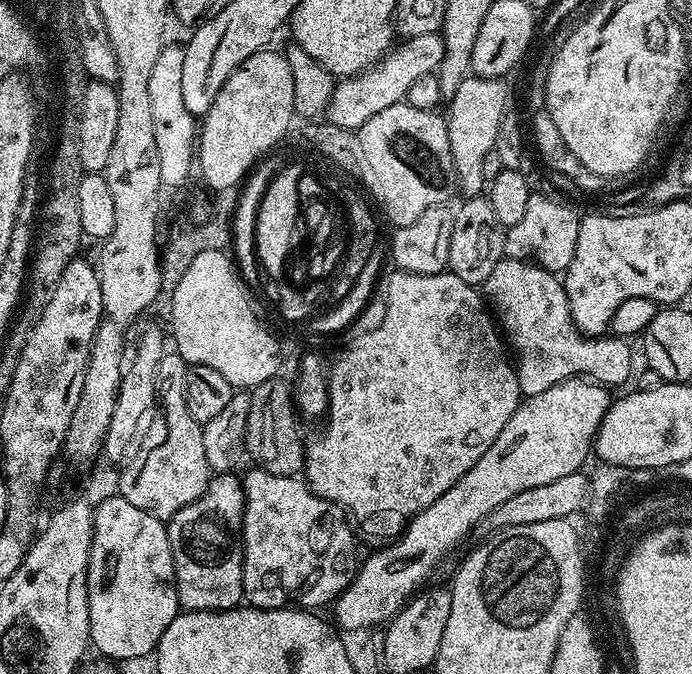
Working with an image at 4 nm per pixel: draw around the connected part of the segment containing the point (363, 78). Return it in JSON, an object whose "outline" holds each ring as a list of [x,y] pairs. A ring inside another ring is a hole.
{"outline":[[[440,32],[418,34],[397,43],[383,60],[356,76],[345,76],[339,81],[328,103],[326,120],[334,126],[359,130],[374,114],[382,114],[386,106],[401,103],[410,86],[426,74],[436,72],[444,57],[444,37]],[[404,43],[404,44],[400,44]],[[400,44],[400,45],[399,45]]]}

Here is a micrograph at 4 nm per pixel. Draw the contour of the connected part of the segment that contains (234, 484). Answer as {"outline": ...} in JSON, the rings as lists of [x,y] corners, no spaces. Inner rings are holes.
{"outline":[[[216,474],[209,479],[206,490],[190,506],[184,506],[167,521],[168,537],[170,538],[170,550],[174,562],[174,574],[176,575],[176,597],[180,599],[181,609],[190,612],[224,612],[228,608],[237,607],[245,599],[244,594],[244,486],[239,475]]]}

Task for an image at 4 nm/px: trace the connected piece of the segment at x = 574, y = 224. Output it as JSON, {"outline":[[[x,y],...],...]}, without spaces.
{"outline":[[[534,194],[526,202],[526,211],[504,237],[504,254],[510,260],[526,260],[540,265],[548,272],[563,274],[574,258],[574,246],[578,246],[578,230],[581,217],[568,204],[552,196]]]}

